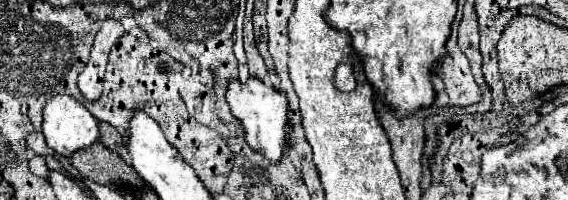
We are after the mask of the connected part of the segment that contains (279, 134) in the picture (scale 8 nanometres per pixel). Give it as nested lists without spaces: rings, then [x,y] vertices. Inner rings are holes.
[[[249,77],[245,83],[241,83],[239,79],[229,79],[227,83],[227,93],[225,93],[227,105],[233,113],[233,117],[237,117],[241,121],[241,125],[245,127],[247,133],[247,143],[261,151],[265,155],[265,159],[277,163],[279,157],[283,155],[283,143],[287,141],[287,99],[283,93],[279,93],[273,87],[263,85],[257,77]]]

